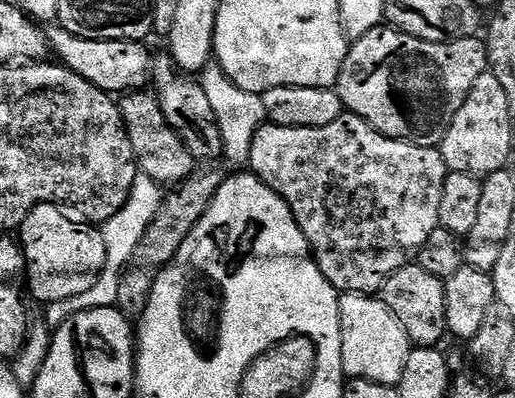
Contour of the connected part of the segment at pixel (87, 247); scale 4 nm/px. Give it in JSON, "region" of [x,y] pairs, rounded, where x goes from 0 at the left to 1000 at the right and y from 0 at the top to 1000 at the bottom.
{"region":[[[115,513],[74,515],[50,543],[39,578],[39,613],[50,646],[47,696],[52,709],[58,704],[56,744],[60,736],[70,754],[97,766],[163,744],[206,673],[196,573],[134,540],[144,543]]]}

